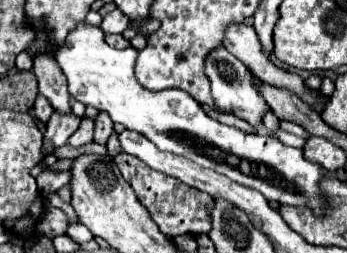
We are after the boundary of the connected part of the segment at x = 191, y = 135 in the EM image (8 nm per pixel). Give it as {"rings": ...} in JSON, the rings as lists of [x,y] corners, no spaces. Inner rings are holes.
{"rings":[[[24,18],[26,26],[34,30],[36,38],[26,48],[26,52],[34,58],[38,54],[52,54],[58,62],[60,70],[68,78],[70,94],[82,102],[84,106],[94,106],[108,116],[122,124],[128,130],[140,132],[148,140],[152,140],[160,150],[186,156],[188,160],[220,172],[234,182],[246,184],[262,192],[270,202],[288,204],[288,206],[310,206],[318,216],[326,208],[326,200],[318,194],[318,182],[324,176],[324,170],[308,162],[302,156],[300,148],[284,146],[280,140],[260,134],[246,134],[238,128],[220,124],[212,120],[188,92],[180,90],[162,90],[162,92],[148,92],[138,84],[134,78],[134,62],[138,52],[128,46],[126,50],[116,50],[104,42],[102,30],[98,26],[90,26],[86,22],[76,24],[74,30],[68,32],[66,42],[54,46],[50,42],[50,30],[46,26],[38,28],[30,18]],[[264,164],[272,170],[272,174],[280,180],[276,184],[272,178],[260,178],[256,168]]]}

